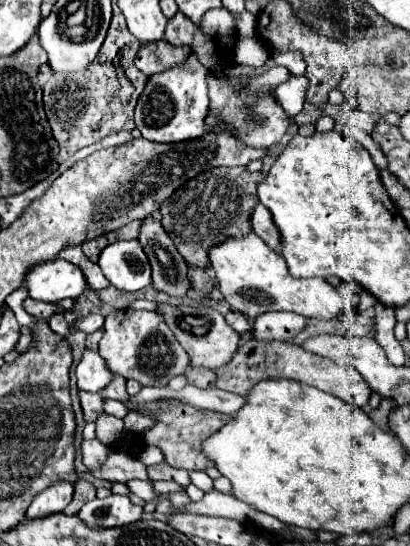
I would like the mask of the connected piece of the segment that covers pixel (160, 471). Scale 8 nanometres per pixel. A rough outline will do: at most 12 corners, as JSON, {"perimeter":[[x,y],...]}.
{"perimeter":[[168,463],[148,467],[152,481],[176,481],[190,485],[188,471],[178,471]]}

